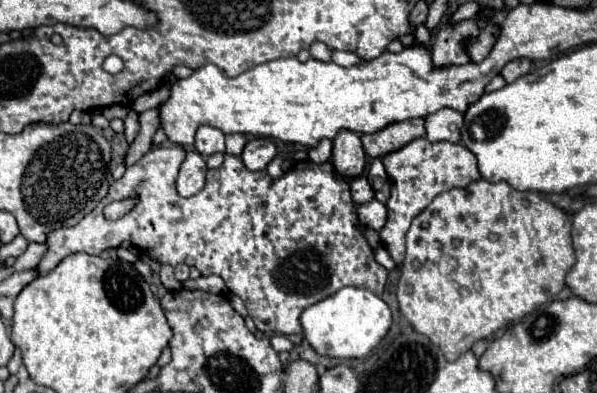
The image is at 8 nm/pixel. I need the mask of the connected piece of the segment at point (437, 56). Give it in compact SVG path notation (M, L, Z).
M462 21L456 25L444 25L432 39L432 65L434 67L450 67L450 65L466 65L470 57L462 47L462 39L474 37L478 33L476 21Z

